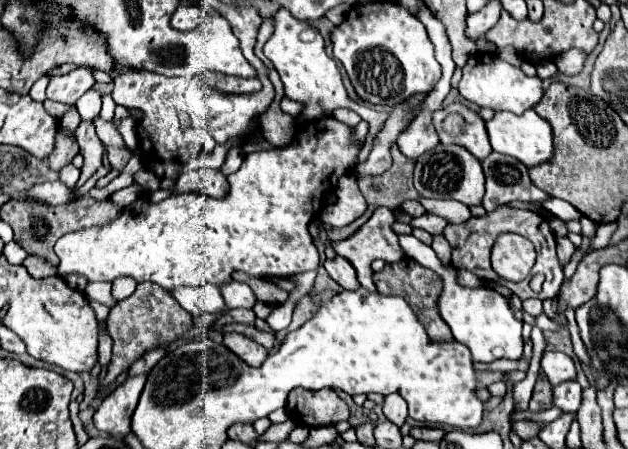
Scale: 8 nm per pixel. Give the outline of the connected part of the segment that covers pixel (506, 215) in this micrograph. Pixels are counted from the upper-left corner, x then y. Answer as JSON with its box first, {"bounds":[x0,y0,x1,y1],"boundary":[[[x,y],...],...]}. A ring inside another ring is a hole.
{"bounds":[443,206,563,300],"boundary":[[[497,206],[493,212],[487,212],[485,216],[481,218],[469,218],[467,222],[463,224],[447,224],[445,230],[443,230],[443,236],[445,240],[449,242],[453,254],[451,254],[451,264],[459,270],[459,268],[465,268],[473,274],[477,274],[481,280],[491,280],[491,282],[501,282],[505,284],[507,288],[511,288],[511,292],[515,296],[519,296],[521,300],[527,300],[527,298],[539,298],[539,300],[547,300],[547,298],[555,298],[557,296],[557,290],[563,282],[563,268],[557,260],[557,254],[555,254],[555,234],[551,232],[549,234],[549,224],[547,220],[541,216],[541,214],[535,214],[531,210],[519,210],[519,208],[511,208],[511,206]],[[503,232],[515,232],[515,234],[521,234],[525,238],[529,238],[533,244],[535,244],[535,250],[537,250],[537,262],[531,270],[531,274],[521,280],[521,282],[509,282],[509,280],[503,280],[497,276],[497,272],[491,268],[491,262],[489,262],[489,254],[491,254],[491,246],[495,242],[495,238]],[[537,272],[543,272],[547,278],[543,282],[543,288],[541,292],[533,292],[529,288],[529,280],[531,276],[535,276]]]}

